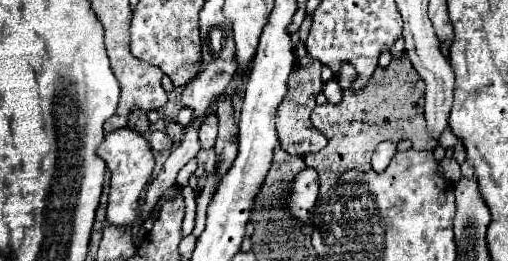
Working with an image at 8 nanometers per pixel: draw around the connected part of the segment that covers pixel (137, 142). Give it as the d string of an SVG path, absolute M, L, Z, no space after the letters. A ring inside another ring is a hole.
M122 128L122 130L114 130L104 136L104 142L98 148L98 156L108 164L108 170L112 174L106 222L112 226L130 226L130 224L134 224L134 220L138 216L136 210L138 210L140 194L152 178L152 170L154 170L152 148L144 136L134 134L134 130L130 130L130 128Z

